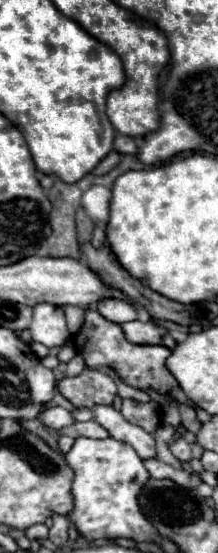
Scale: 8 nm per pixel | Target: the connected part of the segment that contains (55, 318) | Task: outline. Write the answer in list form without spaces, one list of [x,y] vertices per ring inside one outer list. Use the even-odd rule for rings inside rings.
[[[38,303],[34,307],[34,319],[30,325],[30,333],[34,341],[46,345],[48,349],[60,347],[70,337],[62,309],[50,303]]]

